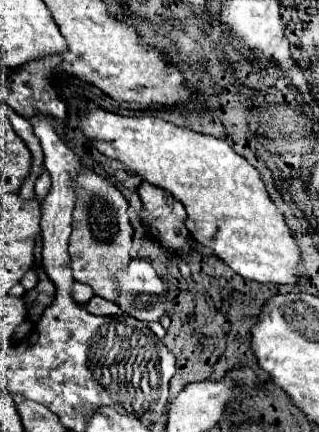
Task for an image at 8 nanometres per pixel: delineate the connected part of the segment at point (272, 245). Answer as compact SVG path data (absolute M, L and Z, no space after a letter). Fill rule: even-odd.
M84 102L84 108L78 112L78 124L80 124L82 134L92 140L98 152L102 152L104 156L112 160L118 160L126 172L132 172L144 180L136 188L136 194L144 208L144 222L150 234L164 248L180 250L186 246L186 240L192 234L194 240L210 248L220 260L224 260L236 274L240 274L246 280L272 282L272 284L294 284L300 278L298 246L284 222L282 212L268 198L268 192L264 188L264 182L260 180L258 170L250 166L240 154L236 154L228 146L226 140L174 126L162 118L150 118L150 116L126 118L126 116L108 112L96 106L94 102Z

